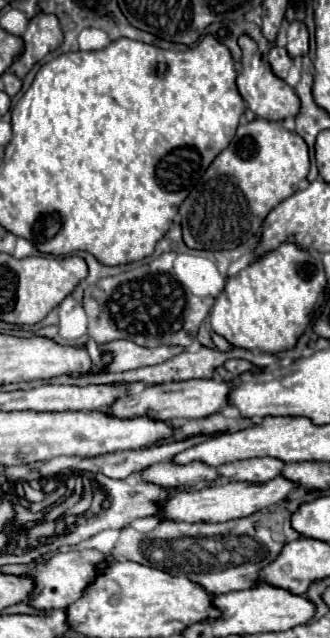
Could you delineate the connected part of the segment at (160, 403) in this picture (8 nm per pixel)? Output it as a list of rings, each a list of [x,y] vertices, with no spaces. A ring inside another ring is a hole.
[[[215,378],[215,380],[185,380],[185,382],[169,382],[169,384],[157,384],[147,386],[137,394],[127,394],[117,398],[107,410],[109,416],[121,416],[121,418],[133,418],[133,416],[149,416],[153,420],[191,420],[191,418],[205,418],[213,412],[219,412],[227,406],[227,396],[231,392],[231,384],[227,380]]]

